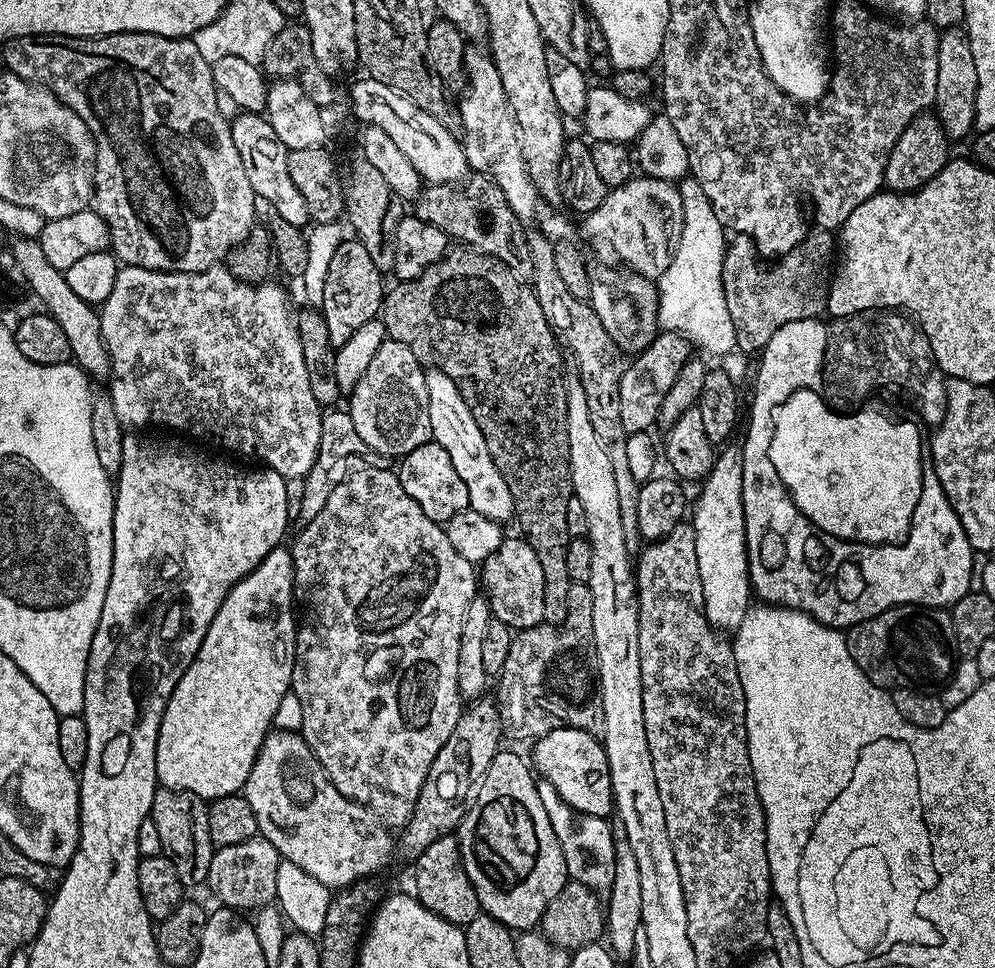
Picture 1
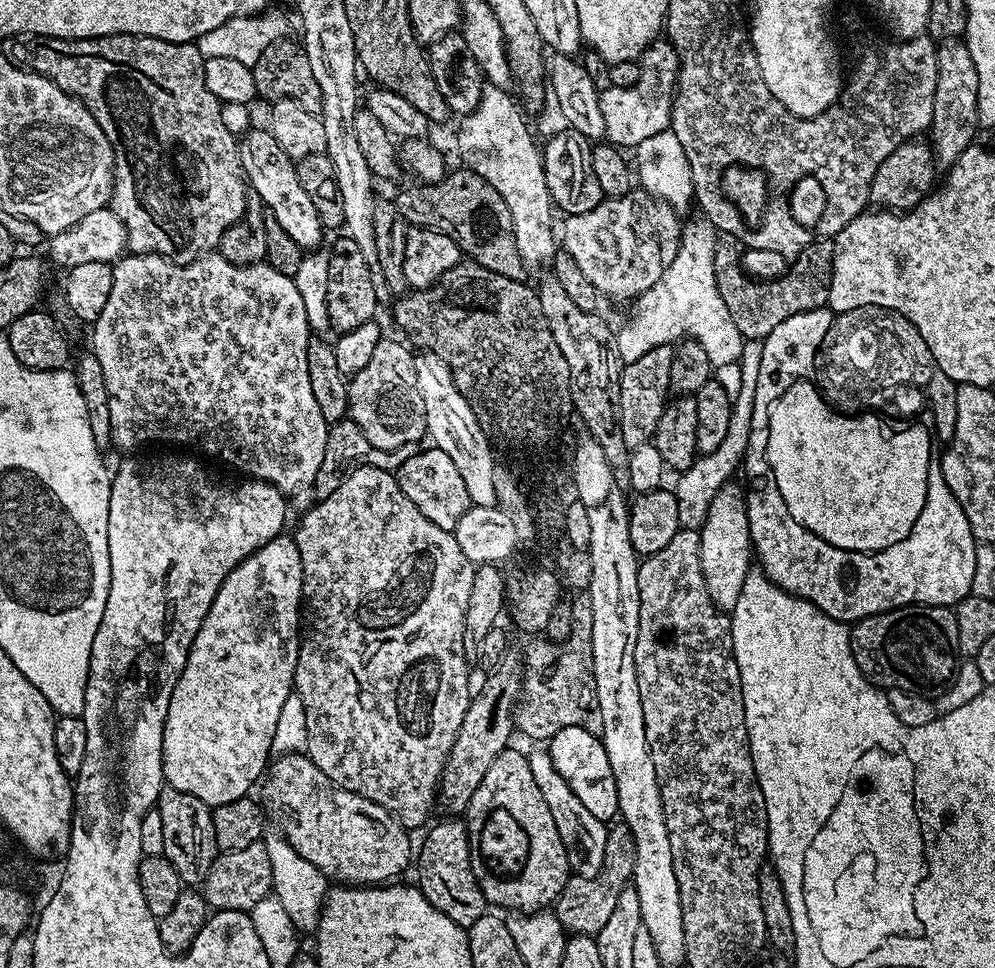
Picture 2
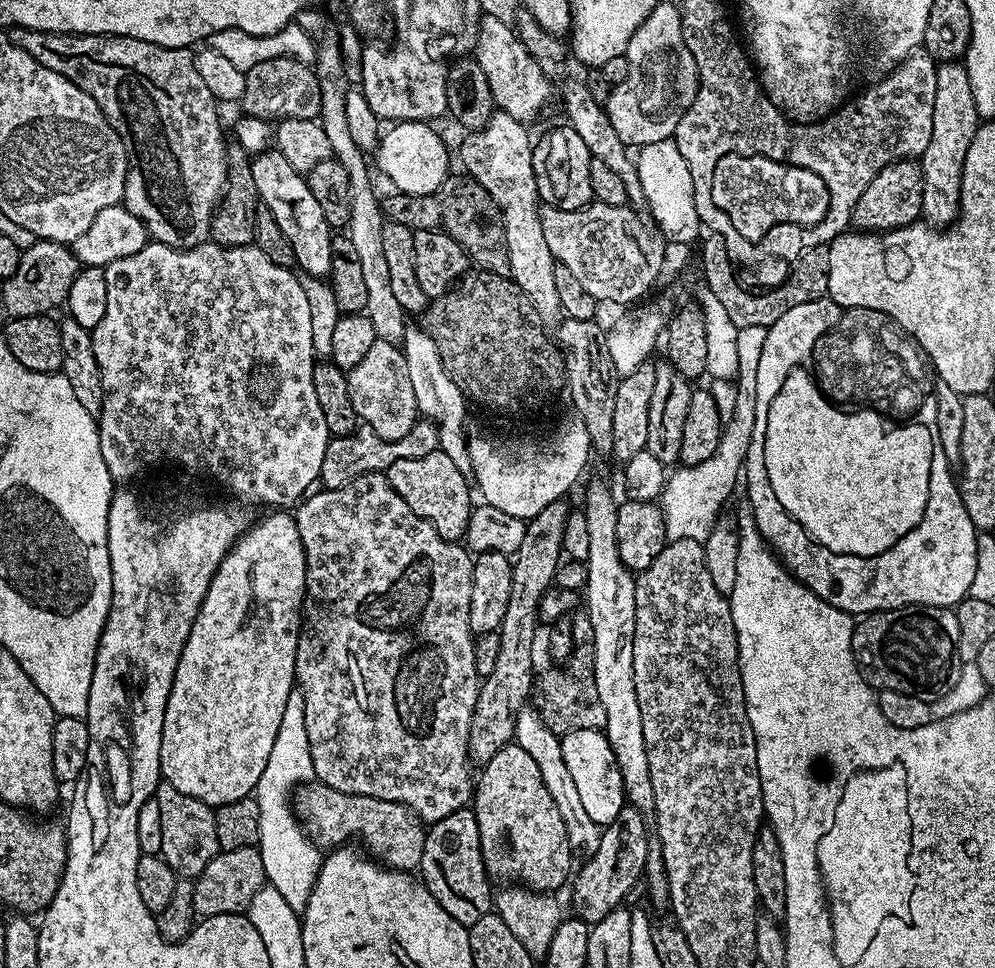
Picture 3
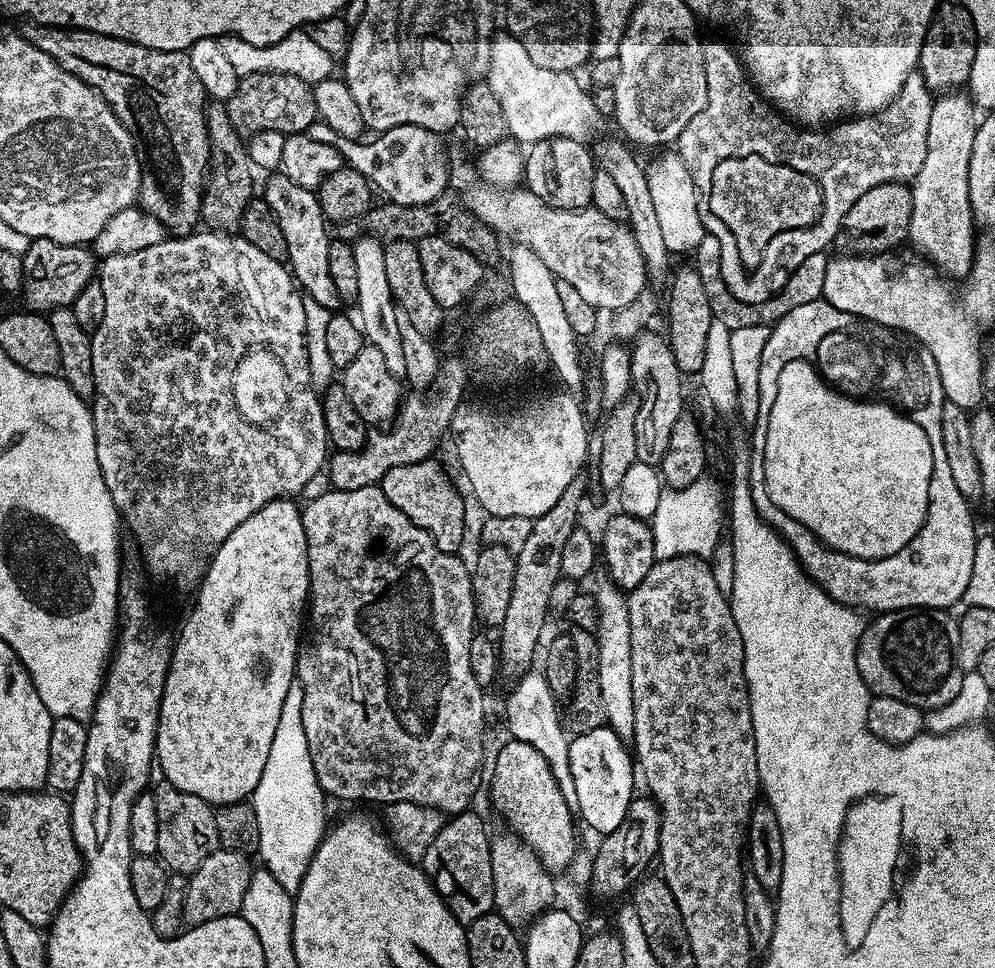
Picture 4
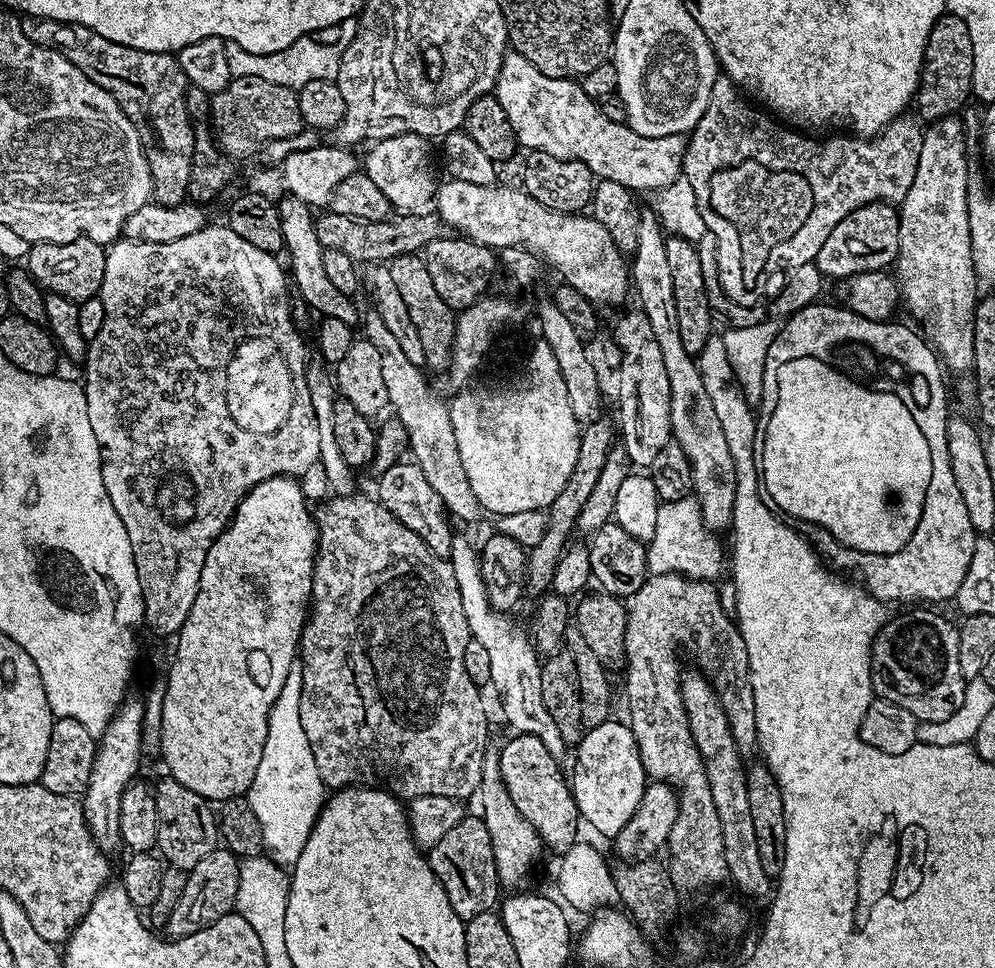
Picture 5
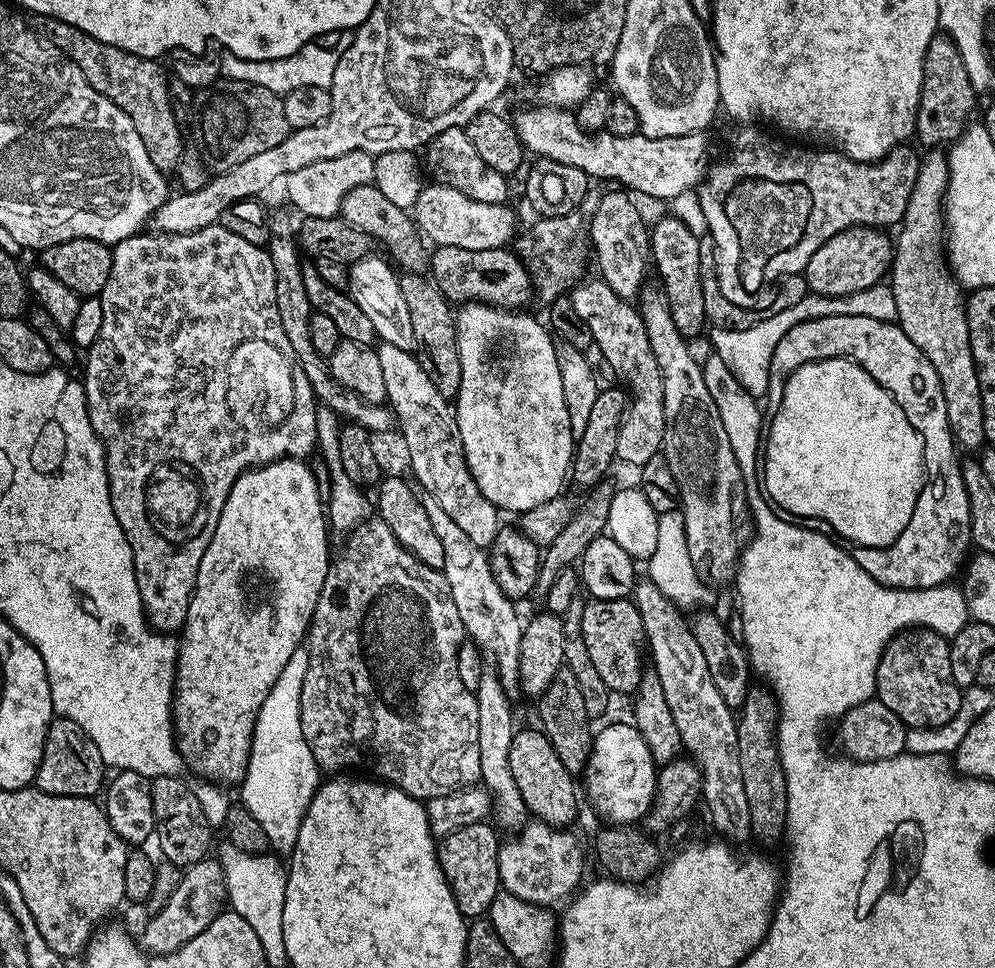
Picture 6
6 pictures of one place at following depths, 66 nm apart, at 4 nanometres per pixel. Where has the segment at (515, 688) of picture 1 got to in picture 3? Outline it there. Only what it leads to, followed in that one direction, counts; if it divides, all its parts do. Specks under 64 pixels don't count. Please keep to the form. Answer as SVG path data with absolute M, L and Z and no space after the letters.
M580 610L572 616L572 630L584 642L577 643L576 651L561 667L564 668L561 672L548 672L541 680L539 677L538 694L540 690L540 697L534 701L535 707L546 722L548 729L557 734L573 732L574 730L590 730L591 728L603 730L606 726L606 710L602 706L602 698L598 698L598 686L594 682L594 658L592 657L591 643L588 643L592 639L592 627L590 626L590 618L587 611Z

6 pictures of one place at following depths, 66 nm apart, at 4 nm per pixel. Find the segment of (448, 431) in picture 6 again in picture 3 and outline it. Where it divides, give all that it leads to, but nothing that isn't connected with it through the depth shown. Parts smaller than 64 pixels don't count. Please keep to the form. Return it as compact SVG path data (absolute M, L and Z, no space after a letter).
M331 38L325 39L323 43L316 49L316 59L314 61L314 71L320 79L320 97L322 98L322 106L320 107L320 115L318 123L324 127L326 138L330 138L330 150L335 160L342 166L342 170L346 170L346 178L350 186L350 218L346 225L346 234L350 238L350 242L354 242L354 251L358 253L358 266L362 266L362 283L366 286L366 315L370 318L370 322L374 326L377 337L381 340L394 345L399 345L404 339L404 329L406 327L406 314L402 310L402 306L398 306L398 301L394 298L390 287L390 274L388 273L386 257L382 255L382 230L386 223L386 217L382 211L382 200L372 189L372 180L368 177L368 164L366 154L354 142L354 137L350 134L350 128L346 126L346 98L344 97L346 85L344 85L344 59L345 53L342 51L339 43L335 44Z

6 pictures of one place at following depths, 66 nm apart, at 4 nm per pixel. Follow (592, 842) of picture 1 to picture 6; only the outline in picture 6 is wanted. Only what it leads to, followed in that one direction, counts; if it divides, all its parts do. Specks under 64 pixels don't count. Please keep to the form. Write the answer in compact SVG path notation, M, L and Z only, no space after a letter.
M425 495L423 502L426 506L426 514L430 514L430 526L434 526L434 534L438 534L438 538L442 542L442 554L444 555L442 571L450 586L450 598L454 598L454 606L458 606L458 618L462 618L464 631L477 645L483 646L486 652L486 647L488 647L489 654L496 659L494 668L501 682L504 683L505 689L512 690L515 684L517 687L520 680L520 643L524 633L524 624L522 619L520 620L519 614L516 613L517 605L509 600L506 594L502 594L502 590L490 570L487 551L474 546L474 542L470 542L470 537L459 528L454 522L454 518L450 518L450 514L446 514L446 510L442 510L442 506L438 506L434 497Z

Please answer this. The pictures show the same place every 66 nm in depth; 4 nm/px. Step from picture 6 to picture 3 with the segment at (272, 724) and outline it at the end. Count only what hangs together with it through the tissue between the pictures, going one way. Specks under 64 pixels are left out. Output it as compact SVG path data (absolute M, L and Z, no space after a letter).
M299 686L293 687L287 698L282 725L269 761L256 783L254 799L258 802L259 842L257 848L262 858L265 881L281 894L283 899L297 913L303 913L310 892L317 880L323 860L321 851L309 839L295 816L292 805L292 791L300 784L314 778L313 762L310 758L309 739L306 735L305 700Z

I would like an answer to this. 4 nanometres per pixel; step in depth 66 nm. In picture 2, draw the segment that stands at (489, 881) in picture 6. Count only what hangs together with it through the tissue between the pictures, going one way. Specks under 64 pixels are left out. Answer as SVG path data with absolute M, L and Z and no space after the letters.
M460 818L448 819L452 820L444 820L436 825L433 823L423 833L425 834L424 845L421 848L419 845L418 848L418 864L420 860L418 887L430 902L430 906L434 906L434 910L446 914L450 922L467 930L474 926L474 922L478 922L478 918L482 918L489 911L490 905L478 886L478 878L474 878L468 825Z

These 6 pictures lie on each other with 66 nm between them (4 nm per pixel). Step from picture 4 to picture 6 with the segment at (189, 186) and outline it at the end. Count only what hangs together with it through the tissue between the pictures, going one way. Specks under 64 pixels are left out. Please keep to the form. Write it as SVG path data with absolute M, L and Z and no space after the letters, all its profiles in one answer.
M33 15L30 27L41 40L45 40L47 44L53 44L59 52L69 56L80 67L82 74L86 74L86 82L90 82L90 86L94 86L94 90L98 90L102 95L109 96L128 115L130 122L134 122L134 130L138 130L138 138L142 138L142 146L146 146L146 154L150 154L150 162L154 162L154 166L158 166L160 172L175 173L186 140L182 135L181 123L177 119L177 109L173 105L169 92L170 76L165 65L163 68L160 65L163 63L159 59L142 58L138 54L118 50L118 46L98 42L98 38L78 30L78 26L70 26L70 22L62 22L53 16Z

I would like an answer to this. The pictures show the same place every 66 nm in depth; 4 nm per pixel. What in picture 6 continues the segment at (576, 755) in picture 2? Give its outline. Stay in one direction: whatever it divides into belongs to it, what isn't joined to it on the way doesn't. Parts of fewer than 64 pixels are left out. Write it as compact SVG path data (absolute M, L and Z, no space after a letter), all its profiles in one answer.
M635 723L608 724L599 733L595 733L592 741L592 752L588 755L588 764L582 773L582 788L588 791L588 800L596 807L600 816L605 816L607 823L612 826L632 826L643 821L648 811L652 808L652 802L656 799L656 773L658 762L652 756L650 746L646 746L646 738L642 738Z

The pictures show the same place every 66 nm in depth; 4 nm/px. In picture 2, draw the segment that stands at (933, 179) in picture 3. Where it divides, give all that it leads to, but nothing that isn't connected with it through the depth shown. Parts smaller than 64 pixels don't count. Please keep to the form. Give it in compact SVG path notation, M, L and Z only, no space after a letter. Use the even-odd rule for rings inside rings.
M950 40L936 49L938 78L934 86L934 114L930 129L930 143L940 166L950 166L977 139L978 118L978 69L970 58L967 43ZM932 136L932 137L931 137Z

